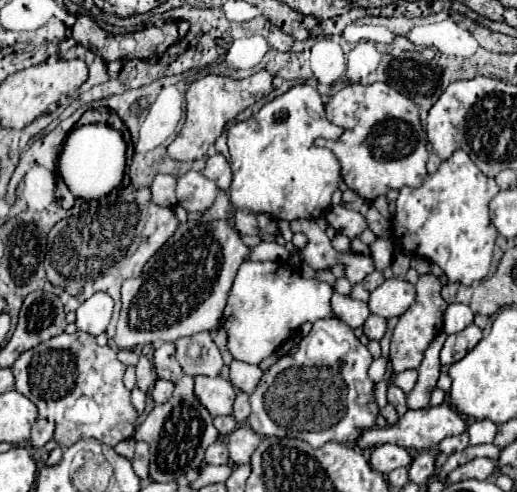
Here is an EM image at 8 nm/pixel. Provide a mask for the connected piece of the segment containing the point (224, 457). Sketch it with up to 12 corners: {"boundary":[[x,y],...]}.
{"boundary":[[224,441],[206,449],[204,461],[226,465],[230,455]]}

